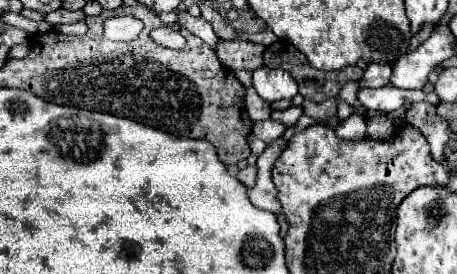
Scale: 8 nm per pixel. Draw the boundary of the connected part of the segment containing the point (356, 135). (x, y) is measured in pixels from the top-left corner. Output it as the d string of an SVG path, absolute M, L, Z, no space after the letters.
M351 115L335 127L335 133L337 133L337 137L347 139L347 141L359 141L365 137L365 129L367 129L367 121L357 115Z

